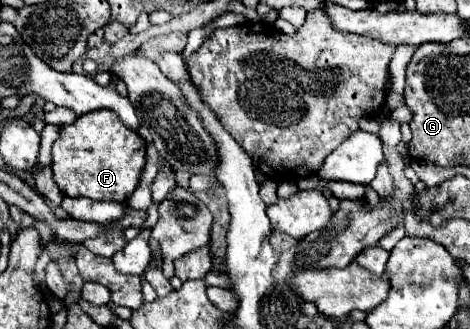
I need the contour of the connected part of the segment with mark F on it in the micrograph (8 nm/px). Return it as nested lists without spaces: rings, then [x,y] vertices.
[[[100,109],[98,113],[82,115],[72,125],[62,127],[60,137],[52,145],[54,181],[60,187],[60,191],[68,197],[88,197],[94,201],[124,203],[132,195],[132,191],[138,187],[144,163],[146,163],[144,139],[138,133],[134,133],[132,129],[126,129],[126,125],[122,125],[122,121],[118,121],[118,115],[106,113],[106,109]]]

